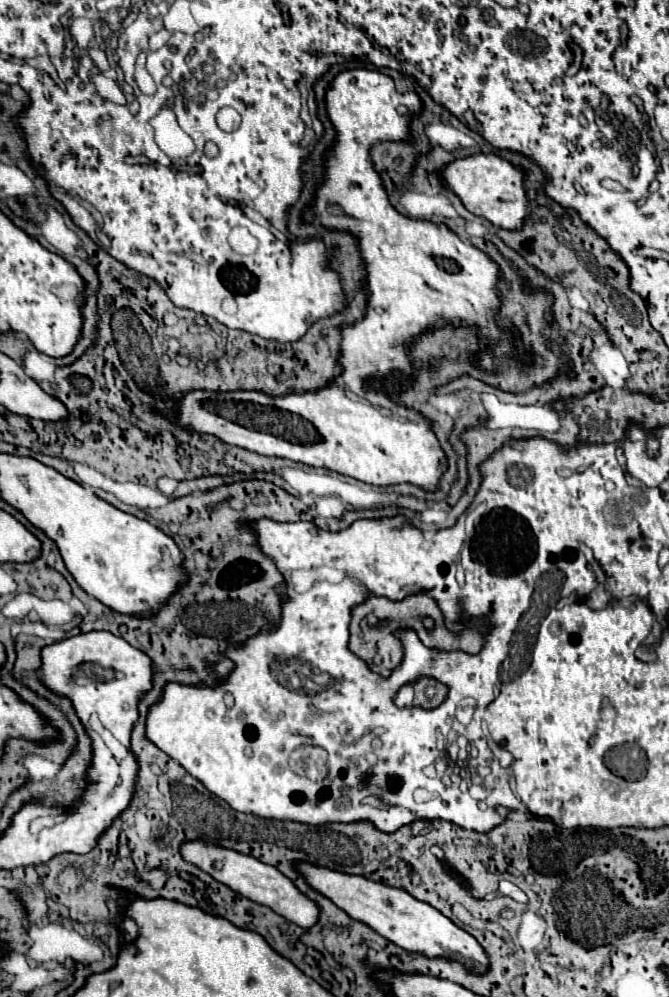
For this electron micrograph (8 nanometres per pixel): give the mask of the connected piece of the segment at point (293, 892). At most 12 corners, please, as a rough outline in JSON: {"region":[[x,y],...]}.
{"region":[[202,839],[180,855],[242,897],[312,927],[318,907],[276,867]]}

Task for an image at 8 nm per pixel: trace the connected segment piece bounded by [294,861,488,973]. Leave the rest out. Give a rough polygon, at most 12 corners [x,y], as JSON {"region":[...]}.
{"region":[[308,861],[314,891],[398,947],[488,967],[484,949],[404,889]]}

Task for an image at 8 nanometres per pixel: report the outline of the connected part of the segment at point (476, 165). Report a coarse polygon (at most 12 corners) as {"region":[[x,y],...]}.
{"region":[[494,153],[438,175],[462,205],[502,229],[522,227],[522,171]]}

